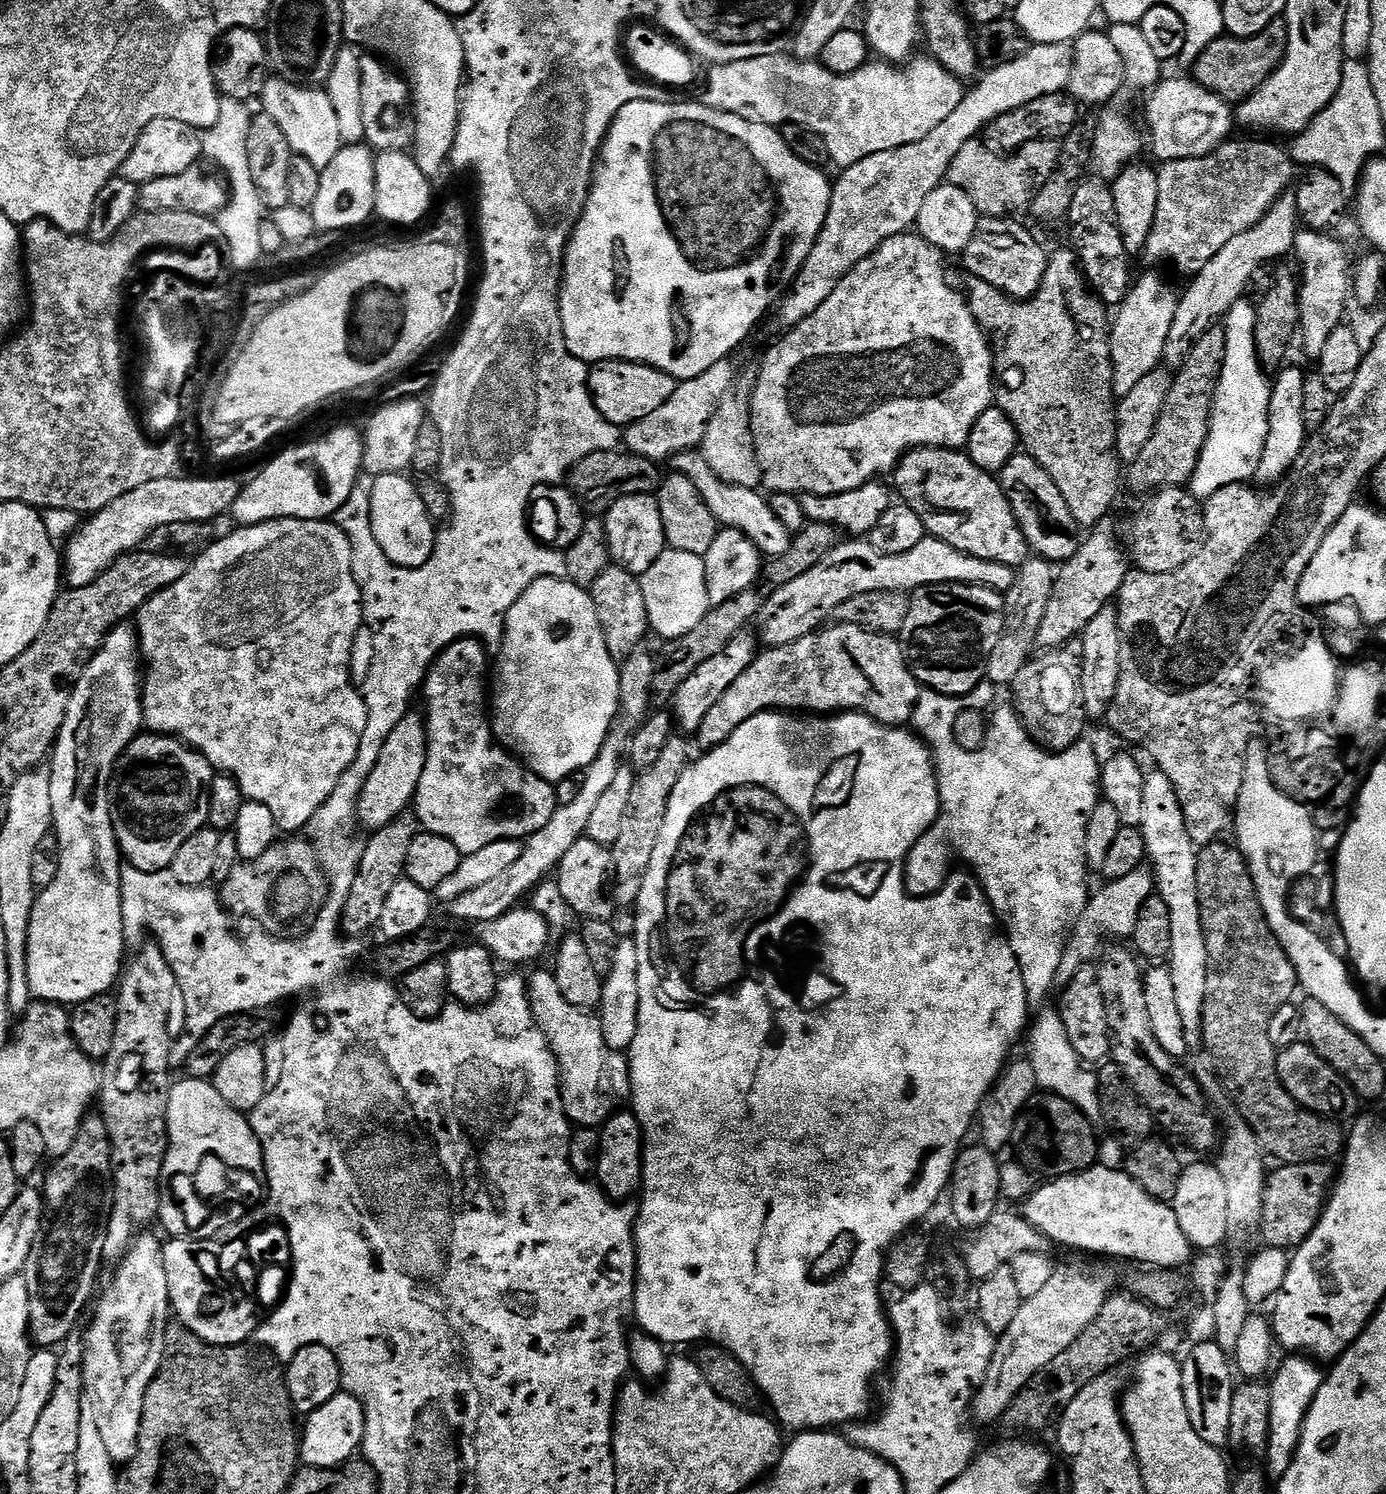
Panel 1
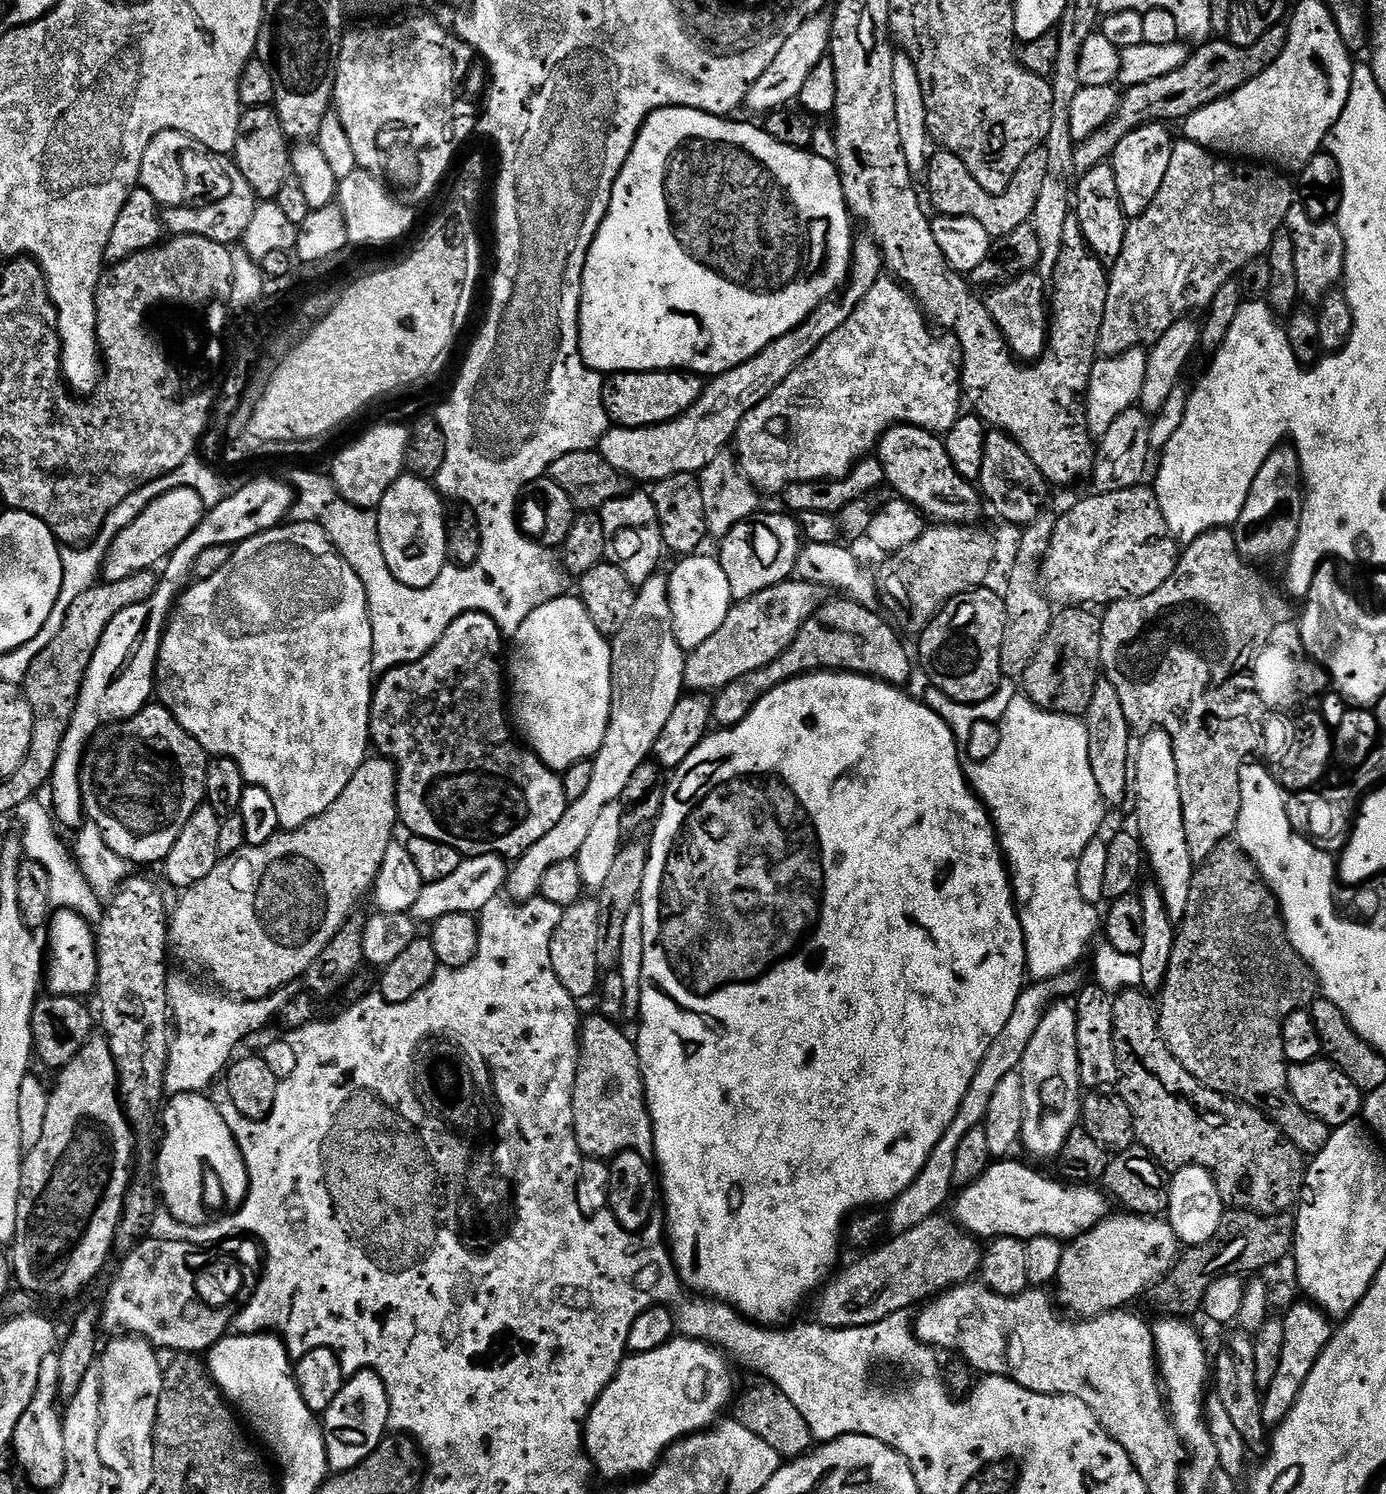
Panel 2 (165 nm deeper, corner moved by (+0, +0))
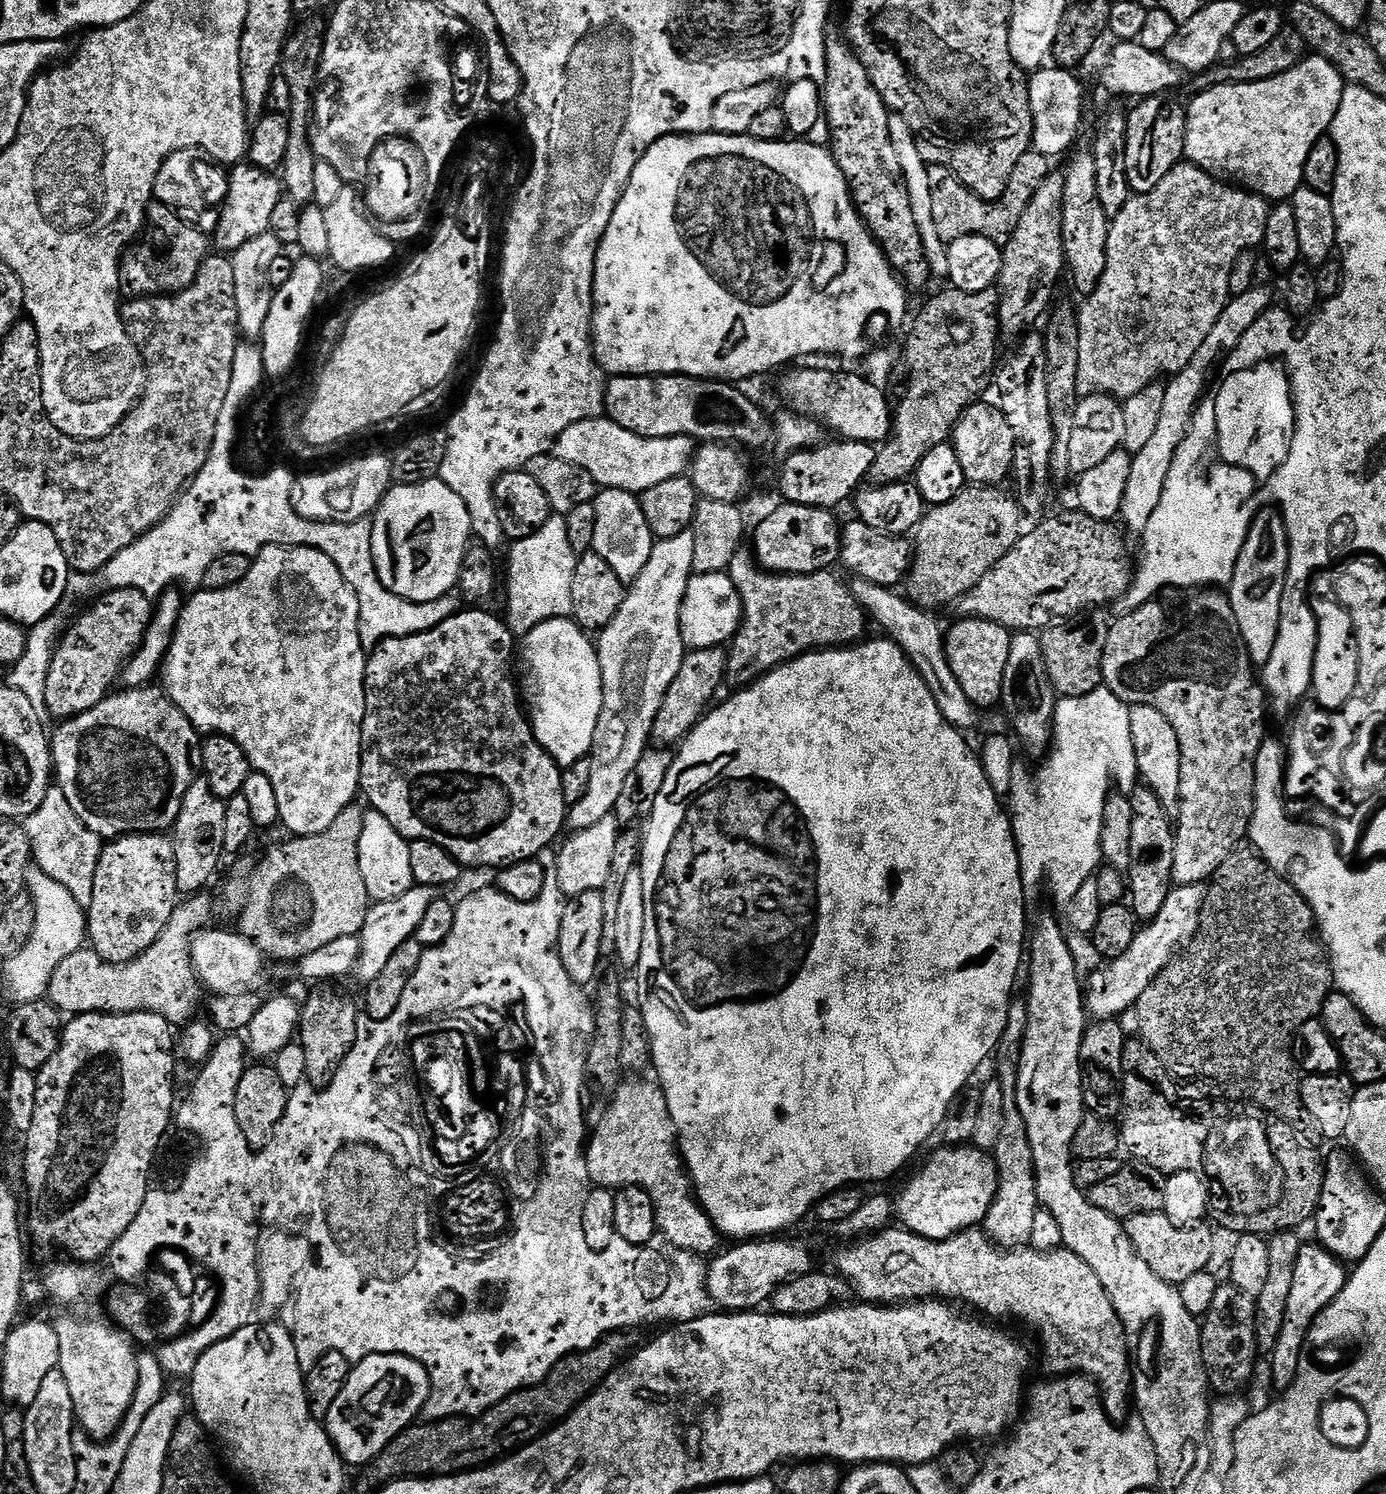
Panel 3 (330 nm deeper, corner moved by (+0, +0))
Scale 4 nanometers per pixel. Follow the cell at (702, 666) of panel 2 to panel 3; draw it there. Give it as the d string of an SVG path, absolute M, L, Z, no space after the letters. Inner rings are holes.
M723 647L697 648L685 655L678 675L674 678L674 682L670 682L670 690L666 690L666 698L662 698L658 718L654 718L652 740L657 745L679 745L684 737L695 728L697 722L705 715L709 705L717 699L717 697L715 698L716 691L719 690L720 684L722 688L725 683L724 671L727 665L728 657Z

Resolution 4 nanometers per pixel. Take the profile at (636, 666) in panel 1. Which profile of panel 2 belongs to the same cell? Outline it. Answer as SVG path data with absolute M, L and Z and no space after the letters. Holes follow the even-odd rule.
M667 575L651 576L645 584L639 585L634 610L630 610L626 626L622 626L618 635L611 637L610 643L612 709L606 738L602 738L602 746L592 760L594 775L590 781L590 790L586 790L582 798L571 801L566 814L562 814L562 822L558 822L558 826L554 826L546 838L538 838L538 842L534 842L534 846L530 846L530 850L526 850L526 854L515 861L516 868L514 864L509 871L506 885L507 895L513 901L537 899L546 870L558 862L575 860L578 850L582 850L582 842L586 842L602 810L608 804L619 801L634 770L651 757L654 742L658 742L658 734L662 734L662 726L666 726L666 718L670 718L674 706L685 695L686 652L674 634Z

